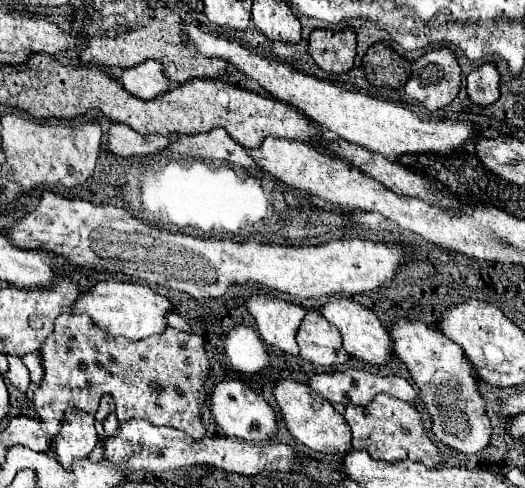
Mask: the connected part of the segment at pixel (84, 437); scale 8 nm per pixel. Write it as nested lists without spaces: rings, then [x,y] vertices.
[[[69,409],[61,423],[59,435],[55,437],[57,461],[65,469],[71,469],[73,461],[89,457],[97,443],[99,439],[95,433],[95,417],[81,409]]]

